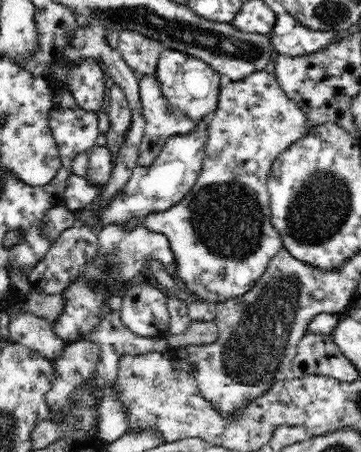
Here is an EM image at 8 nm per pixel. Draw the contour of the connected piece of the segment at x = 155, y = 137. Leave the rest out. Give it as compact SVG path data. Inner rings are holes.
M142 75L138 79L140 99L143 107L143 114L146 120L146 127L140 144L140 155L137 161L139 167L148 167L153 164L156 157L162 151L165 141L175 134L187 134L195 128L195 121L191 120L185 113L169 104L163 95L161 84L155 75Z

